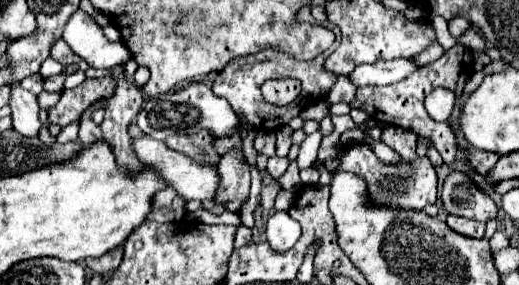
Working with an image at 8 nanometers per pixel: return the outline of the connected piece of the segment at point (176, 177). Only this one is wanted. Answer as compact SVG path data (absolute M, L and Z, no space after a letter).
M146 135L134 139L134 151L136 151L140 163L152 167L154 171L160 171L160 175L164 175L164 179L168 179L170 187L174 187L178 191L178 195L182 195L184 199L198 199L198 201L216 199L218 189L220 189L220 175L218 175L216 165L194 161L192 157L188 157L180 151L174 151L166 143L146 137Z

